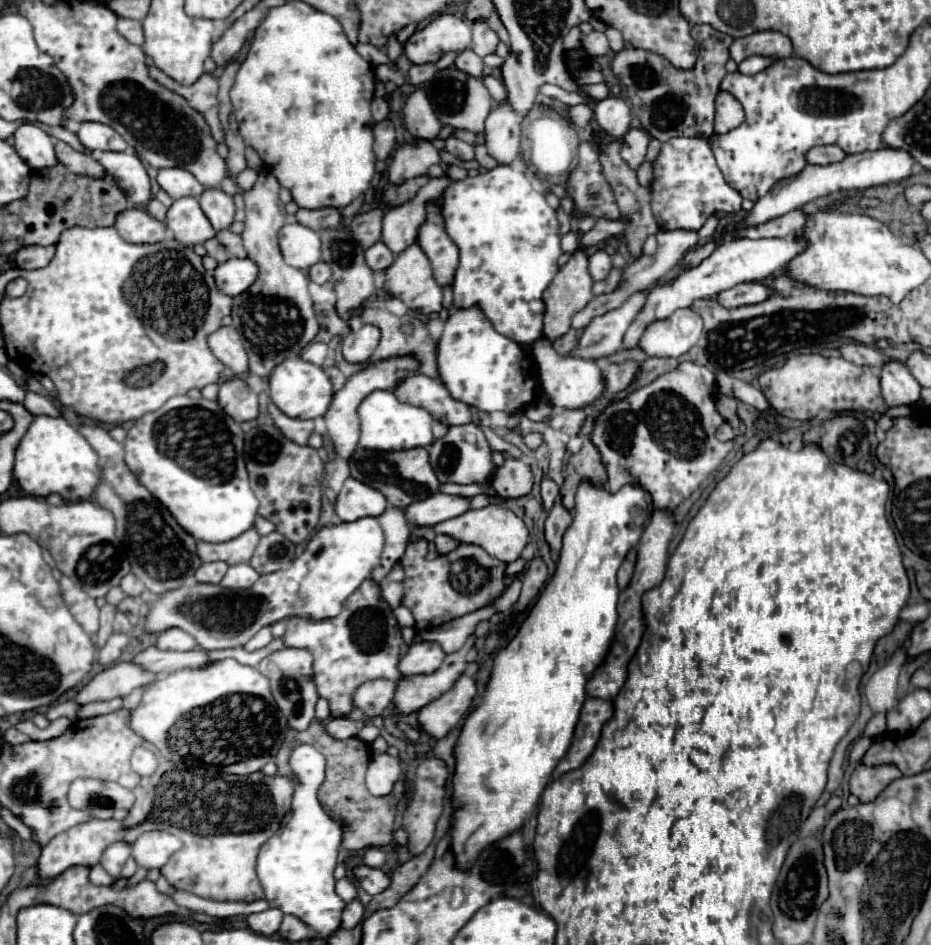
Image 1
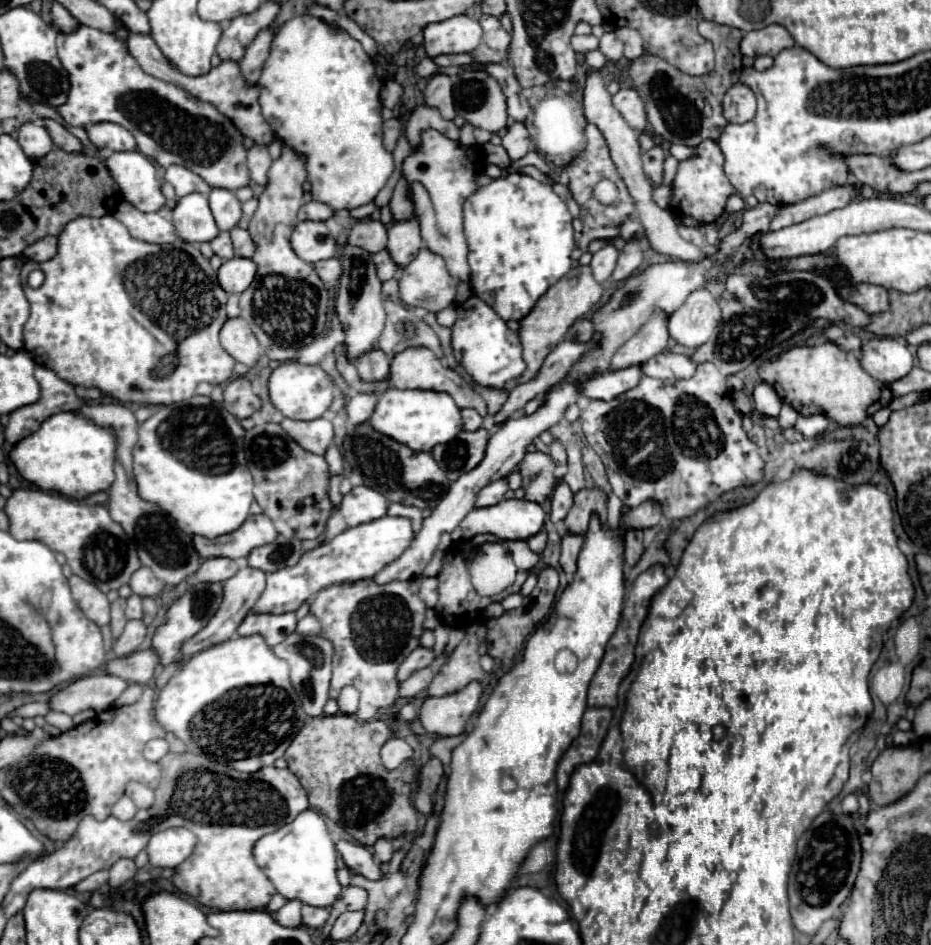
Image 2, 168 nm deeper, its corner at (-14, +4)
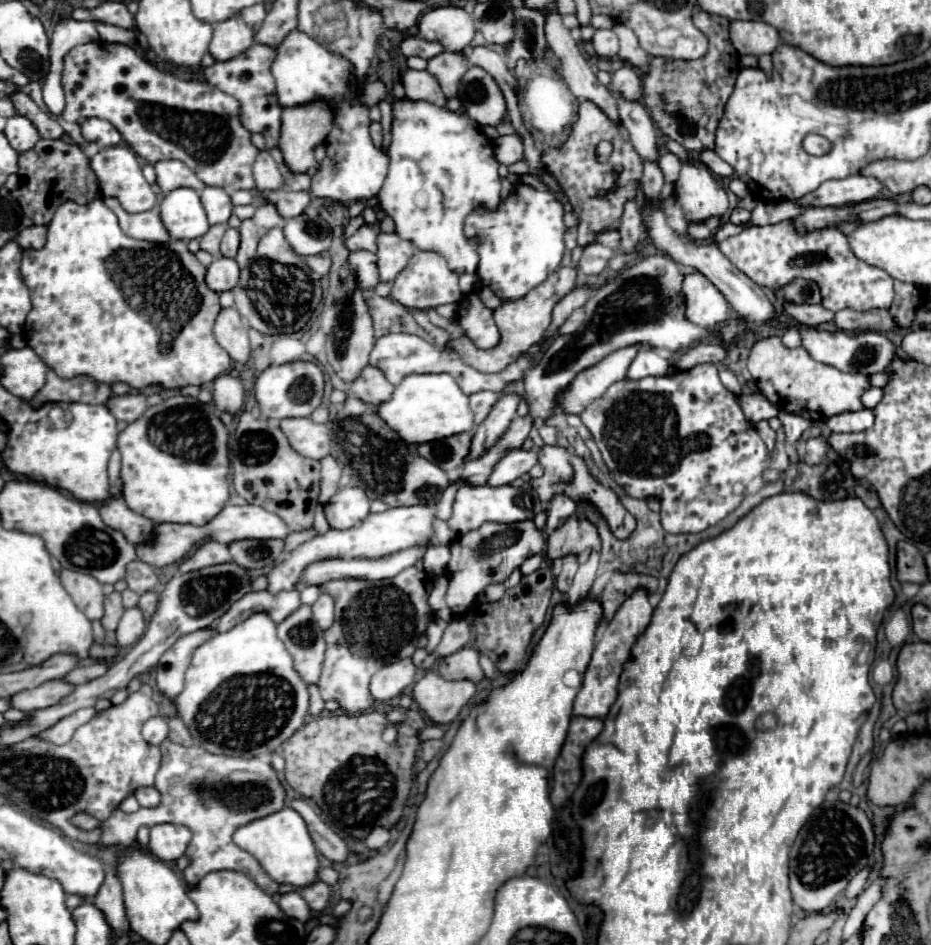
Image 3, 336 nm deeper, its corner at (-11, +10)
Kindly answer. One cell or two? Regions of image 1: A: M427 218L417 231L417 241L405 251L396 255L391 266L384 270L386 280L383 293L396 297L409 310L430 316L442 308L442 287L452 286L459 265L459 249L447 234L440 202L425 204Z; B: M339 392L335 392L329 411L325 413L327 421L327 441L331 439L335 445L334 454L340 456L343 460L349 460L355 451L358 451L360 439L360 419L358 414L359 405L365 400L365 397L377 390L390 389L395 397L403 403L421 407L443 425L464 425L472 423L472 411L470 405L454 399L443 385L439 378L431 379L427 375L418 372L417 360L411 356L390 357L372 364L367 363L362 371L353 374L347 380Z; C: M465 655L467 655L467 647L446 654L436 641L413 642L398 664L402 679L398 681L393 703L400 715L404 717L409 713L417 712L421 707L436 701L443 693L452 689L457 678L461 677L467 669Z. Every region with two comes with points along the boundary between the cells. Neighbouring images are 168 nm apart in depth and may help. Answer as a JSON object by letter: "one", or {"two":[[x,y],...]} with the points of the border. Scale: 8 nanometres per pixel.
{"A":{"two":[[416,241],[431,265],[434,280],[442,286]]},"B":{"two":[[417,372],[406,375],[391,389]]},"C":{"two":[[446,654],[440,664],[431,672],[402,676]]}}

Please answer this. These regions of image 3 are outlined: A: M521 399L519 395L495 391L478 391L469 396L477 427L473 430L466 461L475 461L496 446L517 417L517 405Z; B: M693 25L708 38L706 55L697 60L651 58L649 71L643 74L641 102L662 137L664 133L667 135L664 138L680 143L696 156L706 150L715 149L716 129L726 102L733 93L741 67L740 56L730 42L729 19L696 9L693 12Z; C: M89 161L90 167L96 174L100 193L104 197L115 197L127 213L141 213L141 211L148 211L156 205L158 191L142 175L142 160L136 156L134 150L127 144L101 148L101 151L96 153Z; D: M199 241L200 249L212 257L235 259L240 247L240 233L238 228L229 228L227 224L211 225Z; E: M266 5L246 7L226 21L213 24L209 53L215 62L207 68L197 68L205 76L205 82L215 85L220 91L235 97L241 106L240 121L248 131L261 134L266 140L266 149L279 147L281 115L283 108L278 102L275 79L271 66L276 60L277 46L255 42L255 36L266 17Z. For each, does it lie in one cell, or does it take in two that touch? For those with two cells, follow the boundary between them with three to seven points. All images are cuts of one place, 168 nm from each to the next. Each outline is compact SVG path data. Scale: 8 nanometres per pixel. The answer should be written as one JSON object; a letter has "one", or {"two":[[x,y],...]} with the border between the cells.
{"A":{"two":[[503,394],[491,407],[488,414],[477,424]]},"B":"one","C":"one","D":{"two":[[228,227],[224,231],[219,244],[219,253],[221,255]]},"E":{"two":[[255,42],[236,56],[226,60],[215,61]]}}

